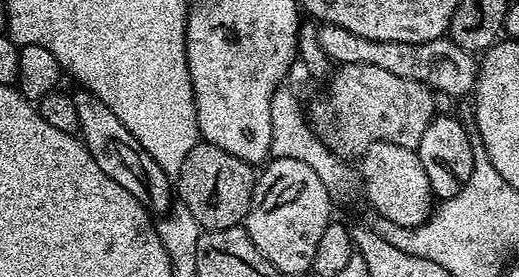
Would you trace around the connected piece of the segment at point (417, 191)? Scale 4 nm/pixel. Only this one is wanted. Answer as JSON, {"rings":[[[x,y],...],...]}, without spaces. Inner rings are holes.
{"rings":[[[375,142],[362,154],[362,162],[363,190],[371,201],[370,209],[374,213],[408,228],[420,226],[430,218],[433,209],[431,185],[416,151],[388,142]]]}

